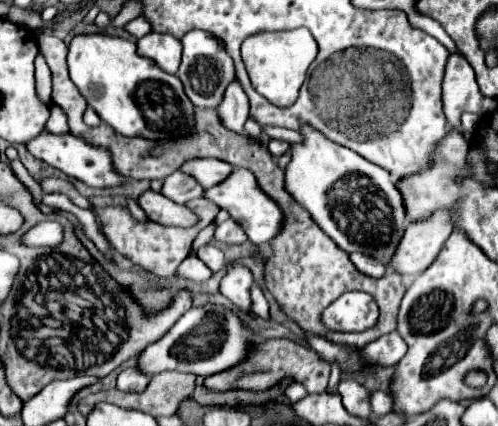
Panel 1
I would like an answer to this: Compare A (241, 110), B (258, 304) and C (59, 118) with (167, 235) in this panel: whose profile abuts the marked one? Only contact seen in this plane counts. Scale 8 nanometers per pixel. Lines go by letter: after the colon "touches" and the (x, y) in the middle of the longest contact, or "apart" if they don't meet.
A: apart
B: apart
C: apart

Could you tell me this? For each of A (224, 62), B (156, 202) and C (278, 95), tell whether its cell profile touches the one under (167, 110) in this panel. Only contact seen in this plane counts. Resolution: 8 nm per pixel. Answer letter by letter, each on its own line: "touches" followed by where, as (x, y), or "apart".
A: touches (184, 91)
B: apart
C: apart

